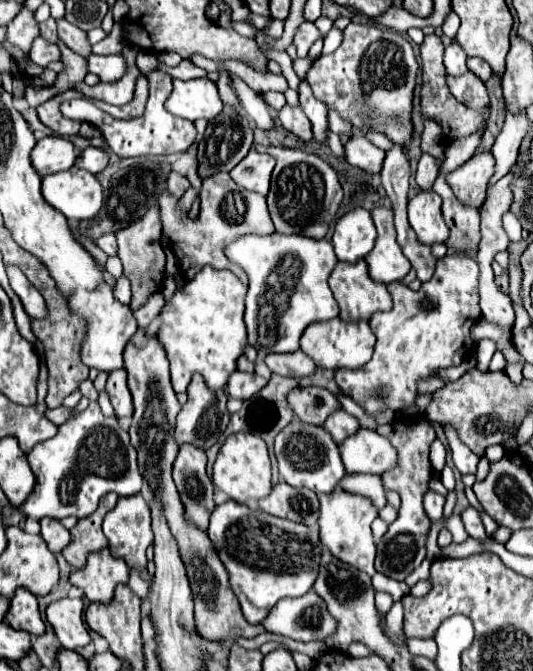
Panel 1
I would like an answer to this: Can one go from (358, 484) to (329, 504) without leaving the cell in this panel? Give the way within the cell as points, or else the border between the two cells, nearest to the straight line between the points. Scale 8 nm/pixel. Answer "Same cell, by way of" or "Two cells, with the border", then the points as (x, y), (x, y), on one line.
Two cells, with the border (338, 486), (348, 493), (367, 497), (374, 504), (378, 512)

